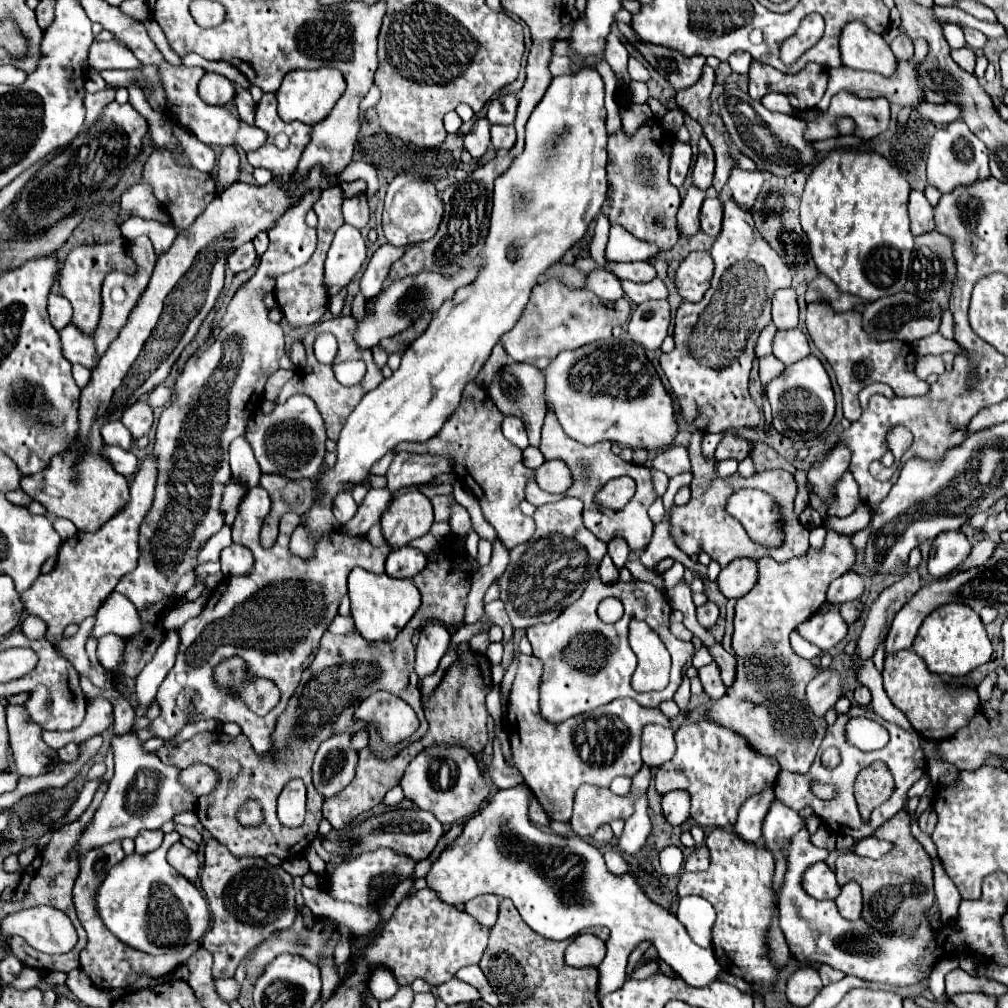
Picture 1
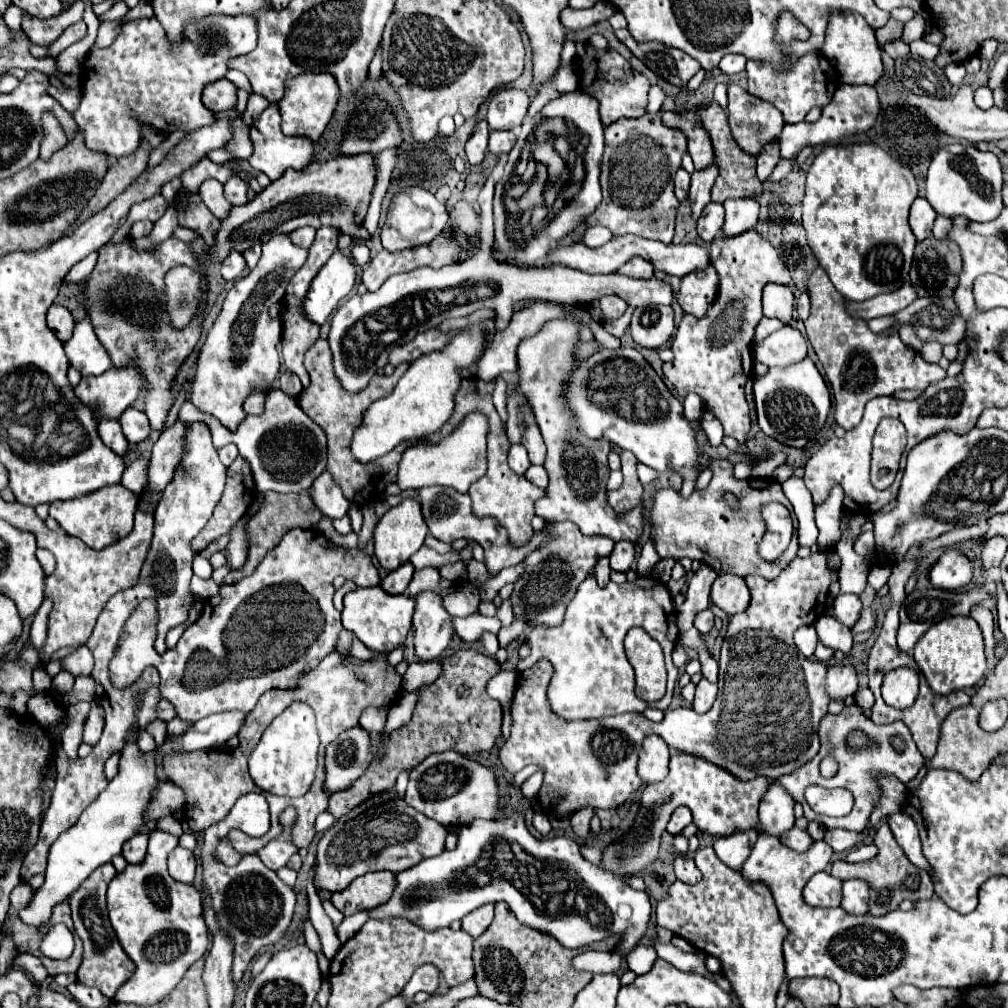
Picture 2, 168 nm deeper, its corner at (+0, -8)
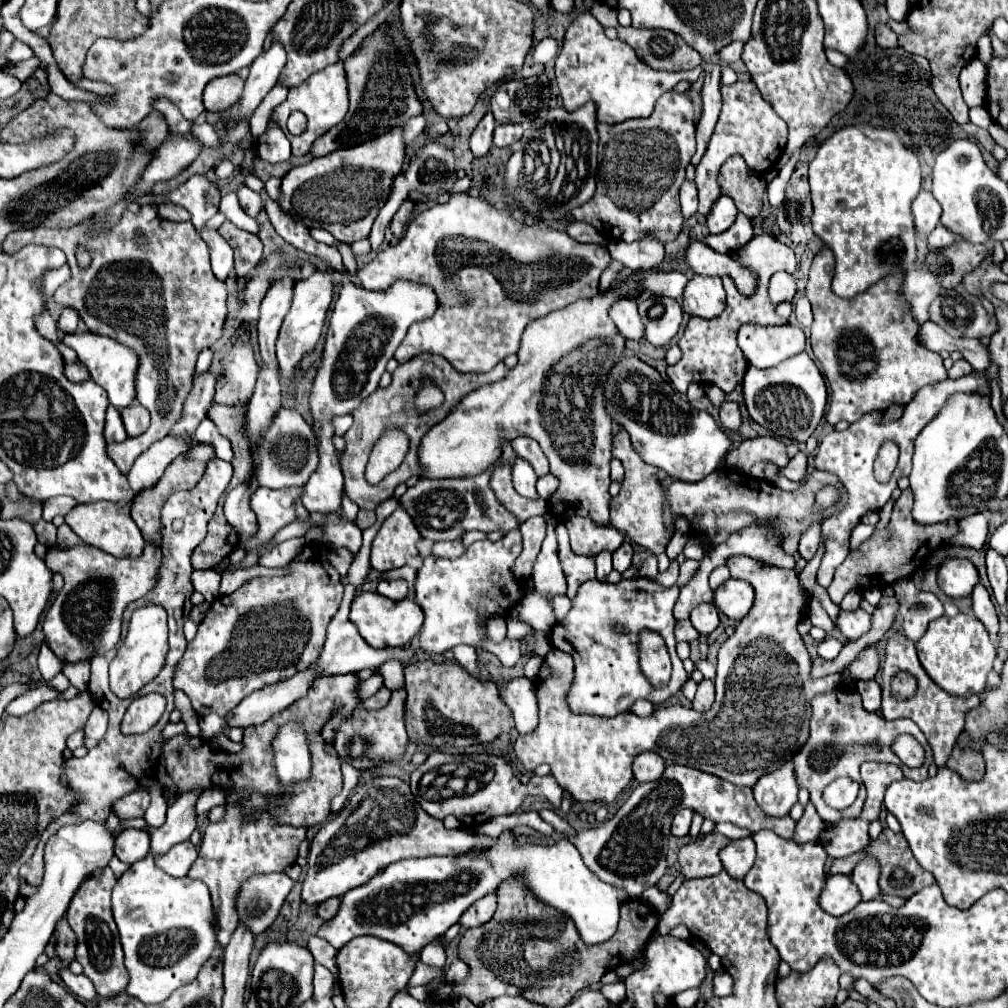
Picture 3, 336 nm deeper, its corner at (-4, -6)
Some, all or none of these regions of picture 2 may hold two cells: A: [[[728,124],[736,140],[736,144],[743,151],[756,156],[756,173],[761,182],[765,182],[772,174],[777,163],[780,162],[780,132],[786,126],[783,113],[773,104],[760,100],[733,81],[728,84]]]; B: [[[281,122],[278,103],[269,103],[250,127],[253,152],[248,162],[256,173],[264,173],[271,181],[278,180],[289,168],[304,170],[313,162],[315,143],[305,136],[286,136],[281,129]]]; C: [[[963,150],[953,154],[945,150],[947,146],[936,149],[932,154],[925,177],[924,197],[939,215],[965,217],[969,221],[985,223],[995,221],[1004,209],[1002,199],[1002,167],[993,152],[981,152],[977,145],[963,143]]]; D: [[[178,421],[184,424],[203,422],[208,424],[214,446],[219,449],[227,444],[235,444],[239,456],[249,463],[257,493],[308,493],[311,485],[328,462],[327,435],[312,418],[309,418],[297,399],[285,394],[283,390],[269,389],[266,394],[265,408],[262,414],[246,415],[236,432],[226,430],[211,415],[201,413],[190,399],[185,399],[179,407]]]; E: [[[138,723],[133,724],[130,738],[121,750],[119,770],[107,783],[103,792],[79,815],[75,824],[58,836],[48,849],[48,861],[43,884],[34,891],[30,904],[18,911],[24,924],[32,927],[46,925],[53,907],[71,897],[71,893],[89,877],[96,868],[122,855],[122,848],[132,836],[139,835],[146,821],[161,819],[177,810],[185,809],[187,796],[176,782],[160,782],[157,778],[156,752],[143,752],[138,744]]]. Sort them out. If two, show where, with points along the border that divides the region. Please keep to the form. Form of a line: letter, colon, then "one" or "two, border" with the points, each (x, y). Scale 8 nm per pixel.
A: two, border (779, 137), (774, 137), (766, 142), (756, 156)
B: one
C: one
D: one
E: two, border (160, 782), (154, 789), (144, 811), (143, 817), (146, 820)

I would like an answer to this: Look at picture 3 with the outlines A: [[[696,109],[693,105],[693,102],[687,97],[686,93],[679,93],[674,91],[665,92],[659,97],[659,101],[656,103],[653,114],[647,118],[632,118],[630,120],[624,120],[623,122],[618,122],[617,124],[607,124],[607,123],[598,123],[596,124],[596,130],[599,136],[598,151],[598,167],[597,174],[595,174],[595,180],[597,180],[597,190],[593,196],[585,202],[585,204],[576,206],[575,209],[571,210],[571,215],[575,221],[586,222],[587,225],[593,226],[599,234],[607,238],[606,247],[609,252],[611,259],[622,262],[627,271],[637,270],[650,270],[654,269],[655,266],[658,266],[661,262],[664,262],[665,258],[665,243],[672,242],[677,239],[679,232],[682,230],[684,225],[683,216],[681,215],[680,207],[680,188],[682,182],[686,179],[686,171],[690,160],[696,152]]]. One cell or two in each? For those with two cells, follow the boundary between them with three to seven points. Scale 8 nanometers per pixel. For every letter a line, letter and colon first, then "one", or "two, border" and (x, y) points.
A: two, border (607, 239), (614, 238), (630, 242), (643, 236), (651, 235), (656, 236), (664, 243)

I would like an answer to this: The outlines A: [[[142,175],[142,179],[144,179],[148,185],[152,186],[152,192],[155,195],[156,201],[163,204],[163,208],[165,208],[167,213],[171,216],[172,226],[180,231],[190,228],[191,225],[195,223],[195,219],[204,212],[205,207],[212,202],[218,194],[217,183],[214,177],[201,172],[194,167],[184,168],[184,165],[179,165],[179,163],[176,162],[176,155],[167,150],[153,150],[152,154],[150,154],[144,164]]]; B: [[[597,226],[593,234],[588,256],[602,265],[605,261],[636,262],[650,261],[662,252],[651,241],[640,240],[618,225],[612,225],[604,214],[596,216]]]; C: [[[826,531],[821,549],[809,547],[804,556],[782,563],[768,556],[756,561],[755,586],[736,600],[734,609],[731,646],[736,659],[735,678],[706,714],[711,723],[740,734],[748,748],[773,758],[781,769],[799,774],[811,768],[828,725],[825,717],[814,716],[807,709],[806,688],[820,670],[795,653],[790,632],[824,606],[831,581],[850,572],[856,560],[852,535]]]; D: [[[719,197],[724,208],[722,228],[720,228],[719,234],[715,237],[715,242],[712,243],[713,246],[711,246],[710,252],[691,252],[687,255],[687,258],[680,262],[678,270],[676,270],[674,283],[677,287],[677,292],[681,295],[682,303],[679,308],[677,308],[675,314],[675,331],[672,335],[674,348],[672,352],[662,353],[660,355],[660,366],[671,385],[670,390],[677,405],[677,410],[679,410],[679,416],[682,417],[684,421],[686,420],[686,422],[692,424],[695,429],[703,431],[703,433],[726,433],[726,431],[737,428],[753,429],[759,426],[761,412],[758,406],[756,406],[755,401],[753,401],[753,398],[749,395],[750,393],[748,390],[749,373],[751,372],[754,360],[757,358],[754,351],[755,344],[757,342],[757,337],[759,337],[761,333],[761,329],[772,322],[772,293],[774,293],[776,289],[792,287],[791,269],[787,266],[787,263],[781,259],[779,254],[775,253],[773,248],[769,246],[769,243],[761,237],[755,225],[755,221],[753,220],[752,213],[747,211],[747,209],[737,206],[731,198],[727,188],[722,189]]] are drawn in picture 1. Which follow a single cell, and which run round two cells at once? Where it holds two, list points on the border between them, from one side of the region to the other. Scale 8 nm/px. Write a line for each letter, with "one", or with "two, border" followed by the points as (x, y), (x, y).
A: one
B: two, border (611, 224), (603, 252), (606, 260)
C: one
D: two, border (710, 252), (713, 261), (713, 272), (706, 292), (695, 302), (682, 301)

